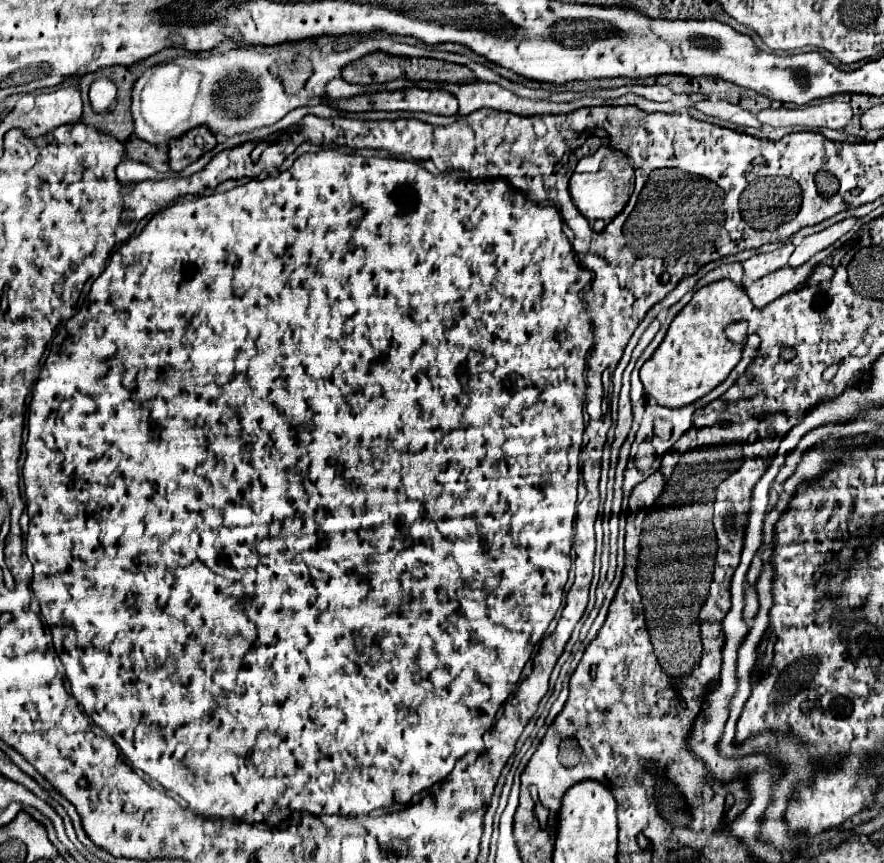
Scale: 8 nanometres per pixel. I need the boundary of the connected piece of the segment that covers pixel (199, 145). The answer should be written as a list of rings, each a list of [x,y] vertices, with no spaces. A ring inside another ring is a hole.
[[[193,128],[185,136],[169,142],[169,166],[175,172],[181,172],[185,166],[199,160],[205,152],[213,150],[217,138],[207,128]]]

